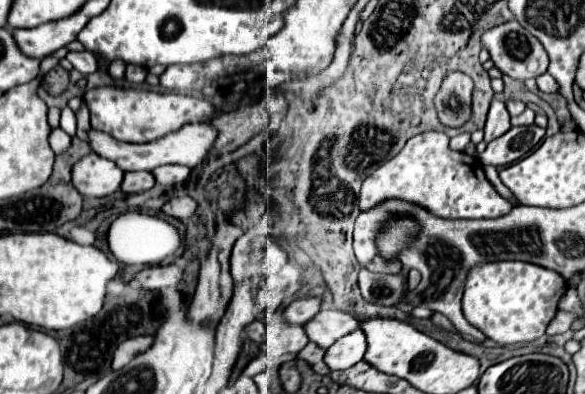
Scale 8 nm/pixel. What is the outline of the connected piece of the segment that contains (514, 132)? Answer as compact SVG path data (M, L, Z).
M537 125L529 127L511 127L505 135L497 137L487 145L487 149L479 155L481 165L505 167L523 157L527 157L545 137L545 129Z

